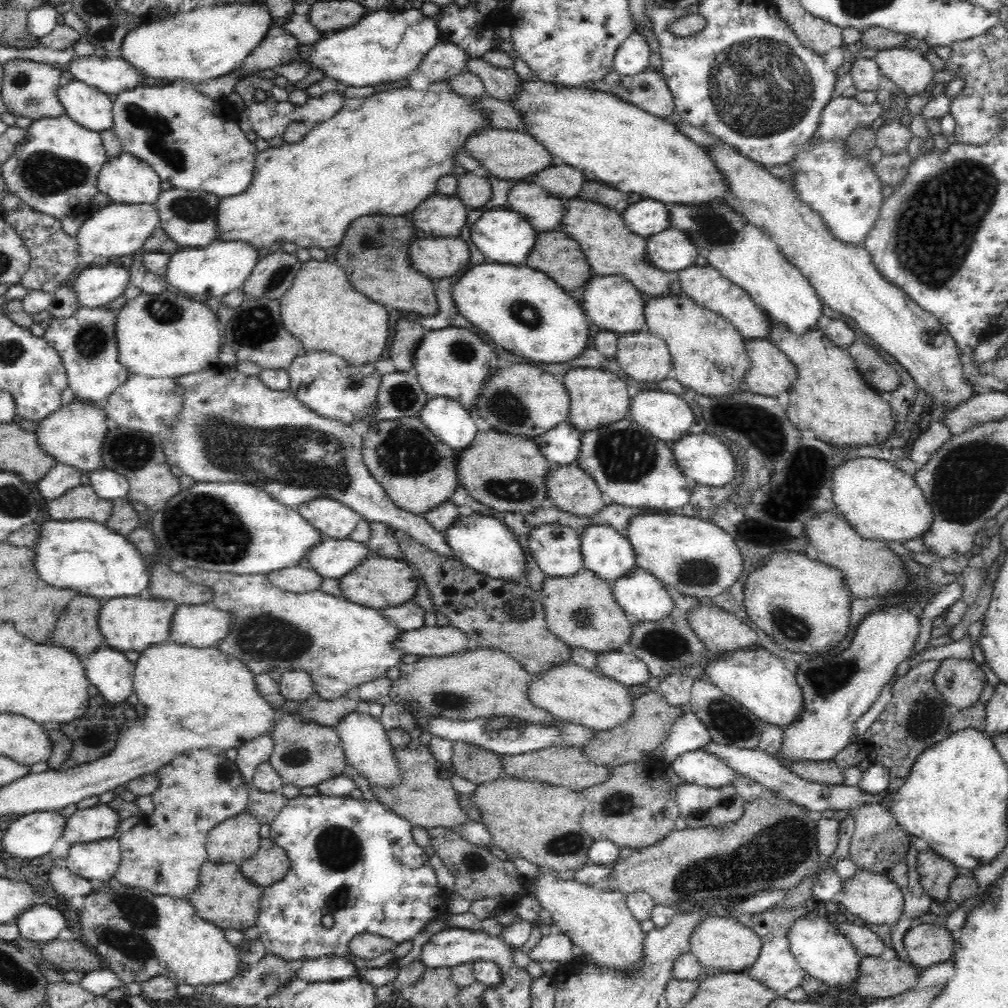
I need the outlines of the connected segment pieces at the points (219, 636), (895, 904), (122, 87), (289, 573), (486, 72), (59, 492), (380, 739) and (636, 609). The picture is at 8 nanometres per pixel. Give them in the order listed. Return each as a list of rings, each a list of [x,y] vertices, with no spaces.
[[[207,603],[175,606],[167,638],[192,648],[216,647],[228,634],[230,611],[222,611]]]
[[[858,870],[848,878],[842,880],[840,886],[842,898],[840,903],[844,909],[864,921],[865,925],[886,925],[893,927],[899,922],[903,914],[904,895],[900,886],[884,873]]]
[[[112,55],[74,56],[68,63],[68,72],[72,79],[84,81],[84,84],[110,96],[140,87],[146,80],[142,73],[134,71],[122,57]]]
[[[308,567],[281,568],[267,575],[276,588],[293,593],[321,591],[325,578]]]
[[[466,58],[464,70],[478,76],[488,95],[502,101],[508,101],[522,81],[513,68],[495,67],[481,58]]]
[[[56,463],[50,472],[44,475],[38,483],[40,495],[44,497],[44,501],[54,500],[62,496],[67,490],[80,485],[80,469],[70,467],[70,465]]]
[[[348,712],[334,728],[339,736],[345,754],[345,762],[352,764],[370,783],[384,789],[401,782],[400,768],[396,765],[396,758],[392,755],[392,744],[388,741],[387,731],[380,721],[371,715]]]
[[[638,565],[610,583],[612,597],[623,608],[631,624],[659,620],[672,612],[672,595],[663,585]]]

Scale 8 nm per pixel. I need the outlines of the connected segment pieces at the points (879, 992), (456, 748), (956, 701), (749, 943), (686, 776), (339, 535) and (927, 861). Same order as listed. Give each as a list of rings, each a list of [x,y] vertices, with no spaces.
[[[860,957],[852,991],[856,995],[883,999],[898,996],[916,986],[921,970],[898,957],[884,961],[880,957]]]
[[[463,740],[453,741],[451,762],[460,777],[476,785],[500,779],[503,772],[503,755]]]
[[[948,658],[941,661],[933,684],[935,684],[937,691],[944,697],[945,702],[953,710],[968,708],[968,706],[972,706],[980,698],[984,682],[987,681],[984,672],[978,665],[980,661],[980,659],[972,662],[972,660],[958,660],[956,658]]]
[[[728,917],[704,918],[693,931],[689,951],[698,959],[703,975],[714,976],[722,972],[740,972],[750,968],[760,952],[759,937],[740,922]]]
[[[702,749],[684,752],[670,763],[679,782],[720,789],[733,784],[736,772],[716,755]]]
[[[329,497],[308,500],[296,507],[296,511],[323,536],[338,540],[348,539],[361,519],[350,507]]]
[[[929,847],[919,851],[916,860],[923,889],[933,900],[946,901],[950,884],[957,877],[955,865],[934,853]]]

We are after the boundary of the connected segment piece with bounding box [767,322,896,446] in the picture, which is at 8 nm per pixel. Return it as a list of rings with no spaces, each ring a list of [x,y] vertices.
[[[771,323],[767,340],[791,360],[797,371],[797,380],[786,390],[789,395],[787,417],[798,430],[812,430],[816,438],[832,446],[884,445],[896,426],[890,402],[860,375],[850,353],[826,337],[822,323],[804,335],[790,333],[785,324]]]

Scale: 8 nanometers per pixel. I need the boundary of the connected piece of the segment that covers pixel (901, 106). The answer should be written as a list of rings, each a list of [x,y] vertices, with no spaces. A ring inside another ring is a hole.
[[[880,76],[879,85],[874,90],[873,102],[881,107],[882,126],[900,121],[907,108],[909,97],[886,76]]]

